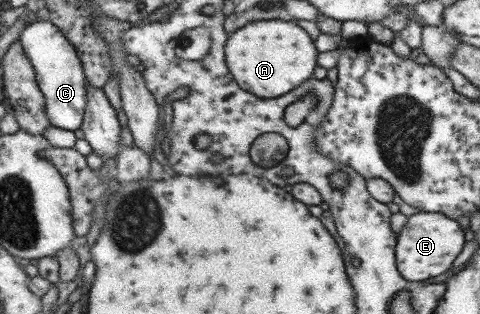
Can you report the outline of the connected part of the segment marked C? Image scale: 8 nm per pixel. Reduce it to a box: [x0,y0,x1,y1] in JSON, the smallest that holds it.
[19,19,88,131]

